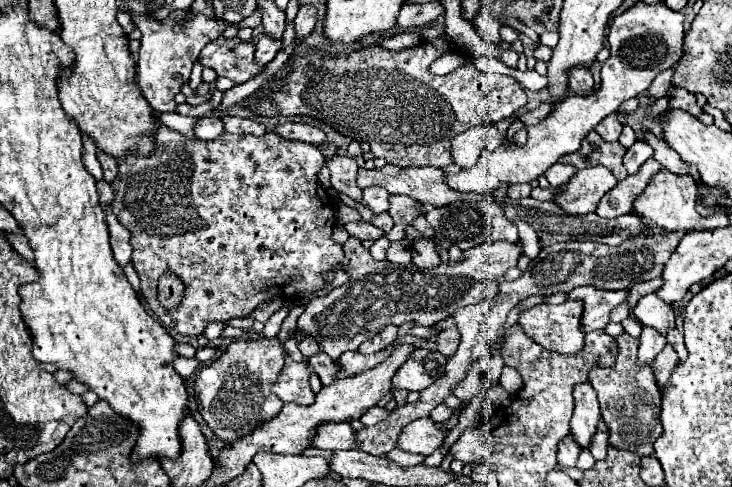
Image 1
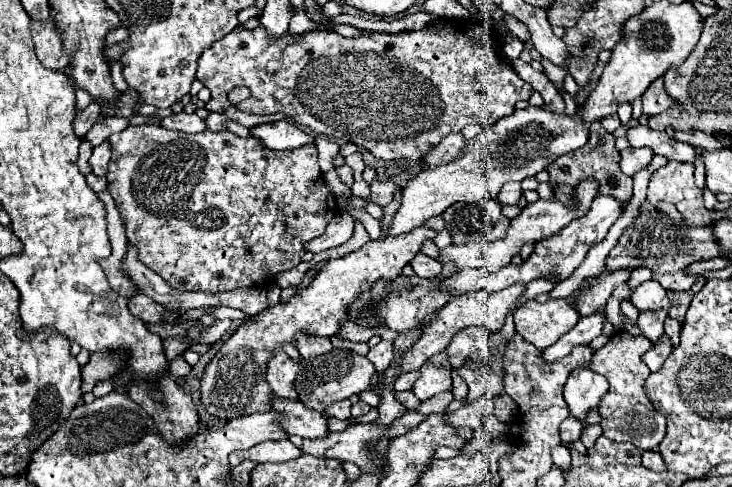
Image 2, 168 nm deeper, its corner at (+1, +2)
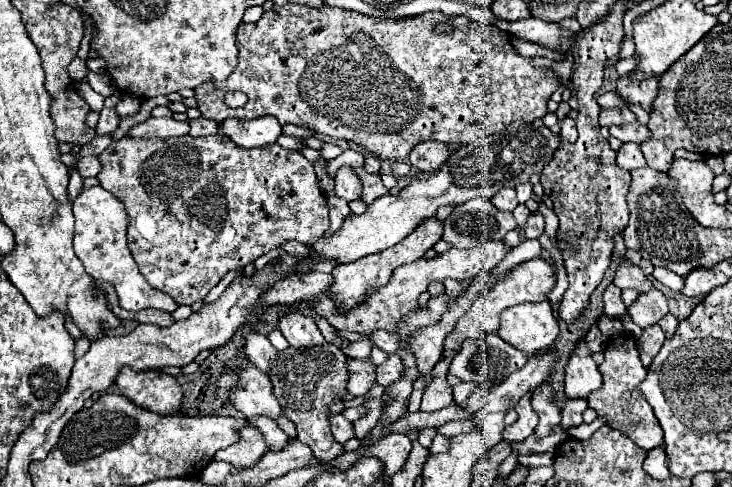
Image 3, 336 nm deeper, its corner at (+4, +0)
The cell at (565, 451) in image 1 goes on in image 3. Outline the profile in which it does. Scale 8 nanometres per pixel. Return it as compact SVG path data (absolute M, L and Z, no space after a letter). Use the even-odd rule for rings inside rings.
M564 400L564 402L568 402L568 404L562 404L560 428L566 432L566 430L582 424L582 412L588 408L588 404L586 404L586 400Z

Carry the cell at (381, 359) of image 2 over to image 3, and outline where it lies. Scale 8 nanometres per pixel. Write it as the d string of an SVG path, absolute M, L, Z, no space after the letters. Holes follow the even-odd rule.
M388 354L386 362L376 366L376 380L382 384L382 386L388 386L392 380L400 378L400 358L396 354Z

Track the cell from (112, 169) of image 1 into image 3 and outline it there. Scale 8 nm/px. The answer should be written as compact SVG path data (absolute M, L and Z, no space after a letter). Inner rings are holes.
M86 156L86 158L80 158L78 160L78 166L76 168L80 170L80 176L82 178L98 176L98 172L100 172L100 160L98 160L98 156Z

